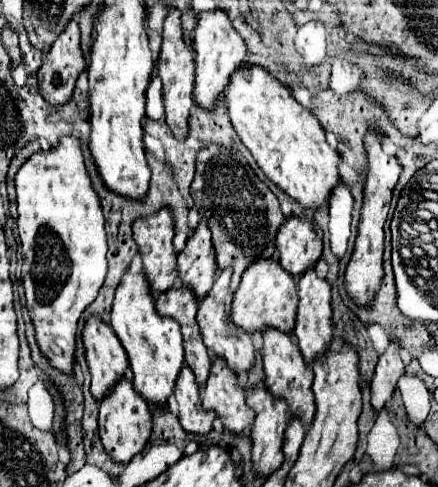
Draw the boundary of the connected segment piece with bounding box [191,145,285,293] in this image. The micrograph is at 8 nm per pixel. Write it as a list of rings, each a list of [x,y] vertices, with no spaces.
[[[209,145],[199,151],[191,197],[195,201],[195,209],[207,219],[207,225],[213,233],[217,267],[233,269],[231,291],[235,293],[243,269],[251,265],[251,261],[275,255],[275,237],[285,221],[279,201],[271,193],[271,189],[255,175],[247,159],[239,151],[221,145]]]

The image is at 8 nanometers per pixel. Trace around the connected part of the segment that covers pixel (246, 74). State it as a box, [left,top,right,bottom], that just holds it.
[225,67,339,209]

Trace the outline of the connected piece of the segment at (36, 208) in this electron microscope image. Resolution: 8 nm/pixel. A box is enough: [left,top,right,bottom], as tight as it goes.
[15,137,107,375]

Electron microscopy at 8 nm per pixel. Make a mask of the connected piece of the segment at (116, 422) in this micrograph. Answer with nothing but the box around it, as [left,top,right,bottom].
[99,379,153,463]

